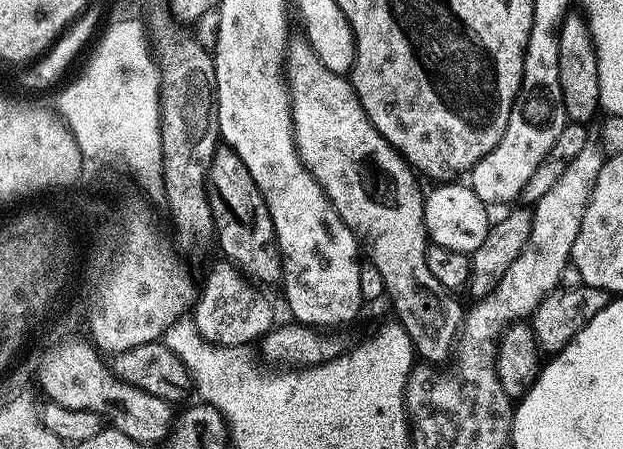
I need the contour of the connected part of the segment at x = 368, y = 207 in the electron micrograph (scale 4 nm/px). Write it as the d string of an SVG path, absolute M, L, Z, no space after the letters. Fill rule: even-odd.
M295 39L287 42L286 86L291 105L292 138L296 140L296 150L300 161L310 171L310 175L322 187L330 199L334 211L352 228L357 242L366 252L378 271L382 271L382 283L387 300L392 300L396 308L395 320L410 335L412 348L427 362L439 362L439 357L453 350L458 330L462 324L462 308L453 294L430 275L426 267L426 249L430 244L430 233L424 224L425 194L420 193L421 182L411 165L400 156L399 149L387 141L370 123L358 95L352 90L352 82L347 76L330 71L318 59L307 40Z

